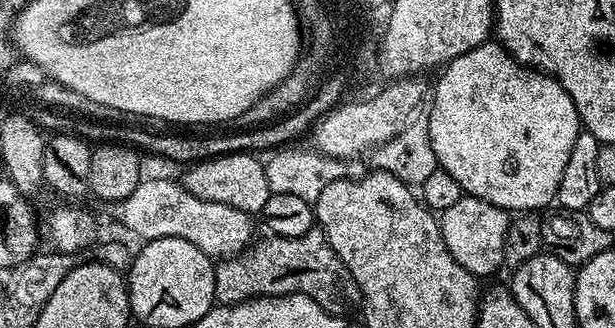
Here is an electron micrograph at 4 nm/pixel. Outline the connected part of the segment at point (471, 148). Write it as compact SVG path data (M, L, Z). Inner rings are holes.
M484 43L477 46L473 51L461 55L446 63L444 72L439 77L439 82L435 81L433 85L434 97L431 101L431 111L428 115L428 143L430 143L437 162L438 168L459 184L460 190L466 196L476 197L477 200L484 200L485 203L495 205L499 209L506 211L539 211L547 204L556 200L561 175L565 175L565 163L569 163L569 151L573 151L573 143L581 131L581 122L579 112L569 99L569 95L559 86L552 76L542 75L540 72L532 71L526 67L520 67L515 64L500 48L493 43Z

